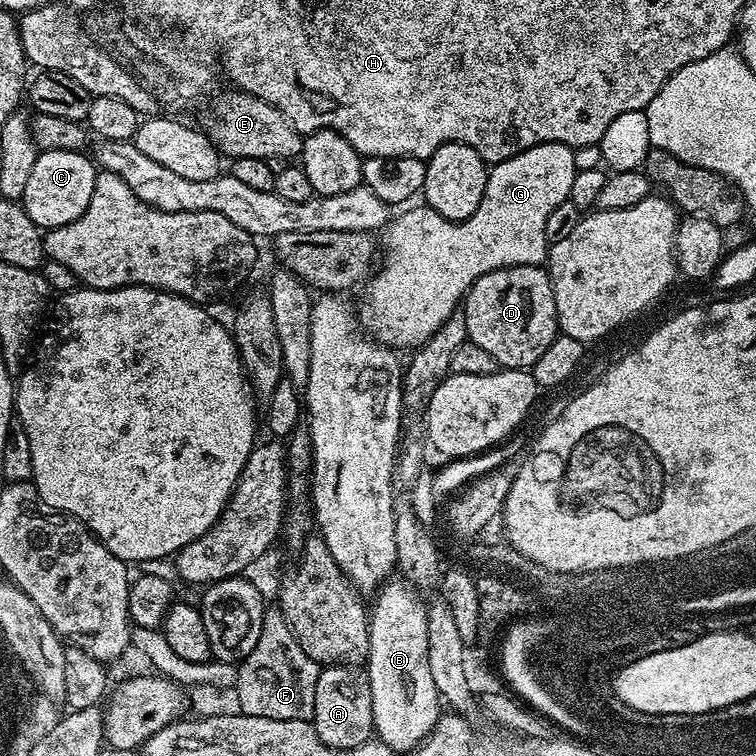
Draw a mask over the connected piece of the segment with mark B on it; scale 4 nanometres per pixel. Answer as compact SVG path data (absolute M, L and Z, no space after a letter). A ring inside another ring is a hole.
M397 578L380 585L376 605L368 617L369 654L366 673L373 700L375 735L398 754L412 749L428 737L442 715L442 700L436 693L427 665L427 614L410 589Z

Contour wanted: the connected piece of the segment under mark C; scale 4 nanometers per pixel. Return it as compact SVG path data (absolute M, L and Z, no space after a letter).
M50 150L40 152L34 162L34 171L30 174L22 207L28 217L42 230L66 226L66 222L74 222L90 206L90 198L96 189L97 165L91 159L87 160L84 152L67 152L66 150Z

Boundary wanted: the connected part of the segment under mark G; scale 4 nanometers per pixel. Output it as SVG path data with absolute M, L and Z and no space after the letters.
M539 144L514 154L514 158L491 165L482 202L478 210L465 220L444 220L442 214L427 206L405 207L401 211L405 212L397 220L389 219L382 228L384 244L389 248L388 257L380 269L375 269L376 277L374 272L367 281L368 297L360 312L358 308L362 324L364 319L365 326L376 331L375 339L393 350L421 346L461 307L472 283L482 274L510 266L543 265L550 247L546 238L546 222L554 206L569 199L570 186L574 186L578 171L572 153L573 149L564 144Z

